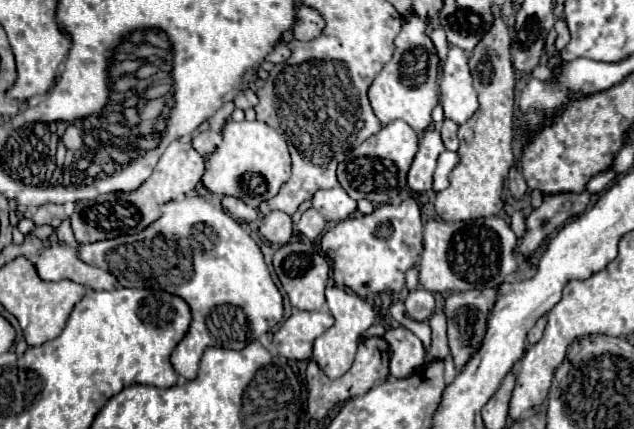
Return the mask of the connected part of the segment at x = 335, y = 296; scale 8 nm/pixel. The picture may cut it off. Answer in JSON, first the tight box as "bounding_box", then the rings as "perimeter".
{"bounding_box":[312,287,376,379],"perimeter":[[[328,287],[326,289],[326,301],[328,301],[328,311],[334,315],[336,321],[334,321],[334,325],[326,333],[322,333],[314,341],[312,361],[326,373],[326,377],[338,379],[338,377],[342,377],[352,367],[358,341],[366,333],[366,329],[374,323],[376,313],[374,313],[372,305],[368,301],[360,299],[354,293],[346,293],[346,291],[338,289],[338,287]]]}

